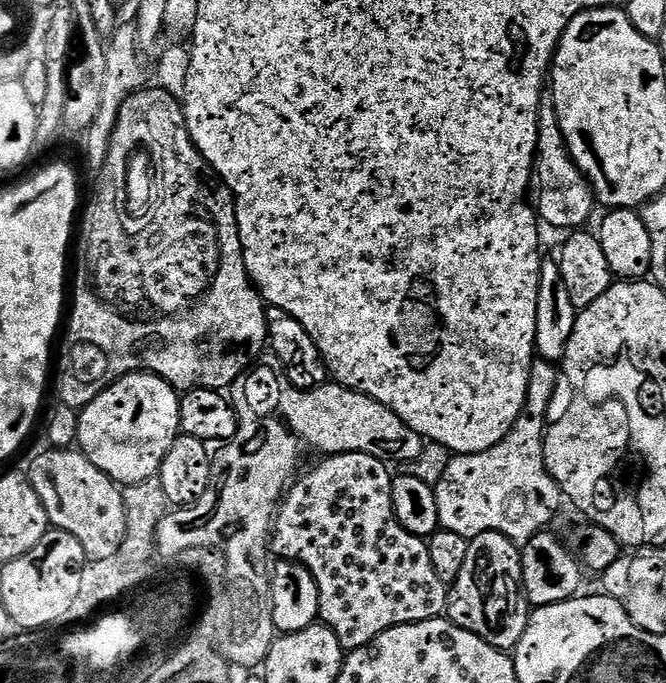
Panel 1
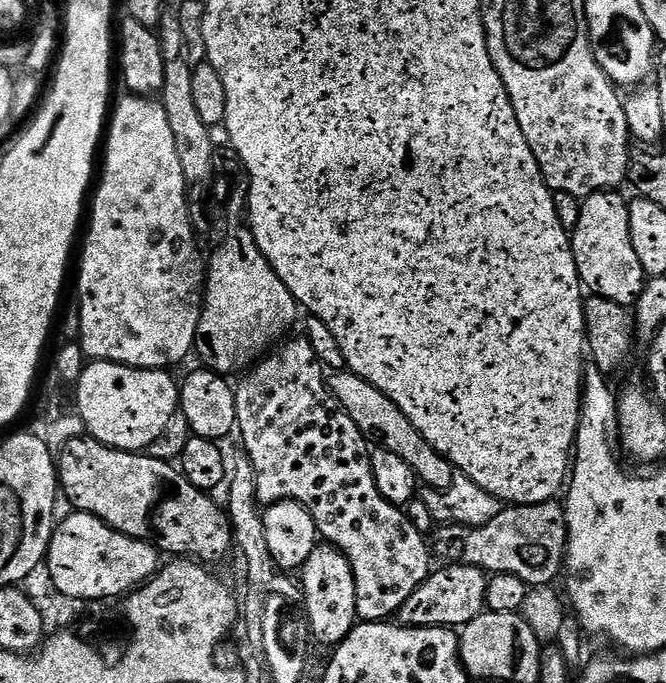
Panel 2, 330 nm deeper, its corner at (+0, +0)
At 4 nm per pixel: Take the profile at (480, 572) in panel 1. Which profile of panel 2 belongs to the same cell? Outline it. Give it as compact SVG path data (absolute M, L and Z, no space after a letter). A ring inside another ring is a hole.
M452 562L447 566L437 567L406 602L398 613L399 623L409 628L451 628L459 629L478 618L485 611L486 586L488 576L483 568L476 568L472 564Z

